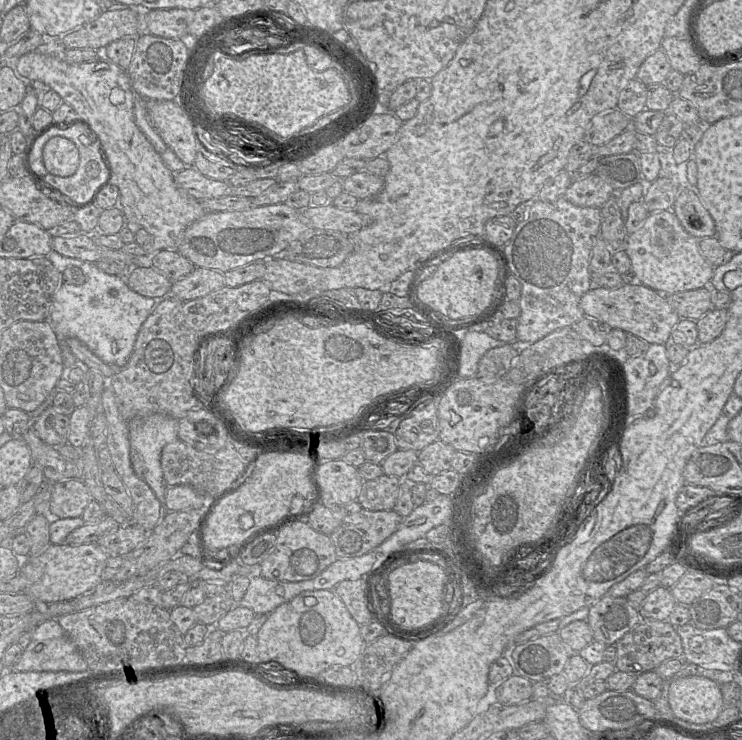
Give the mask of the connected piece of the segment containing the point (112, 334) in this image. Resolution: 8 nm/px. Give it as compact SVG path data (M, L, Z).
M54 250L45 257L61 273L61 285L54 293L48 321L61 346L63 366L74 368L78 362L85 373L89 370L84 363L76 359L66 344L68 338L77 338L106 364L116 369L124 367L133 351L141 326L160 299L153 299L136 293L128 287L124 276L107 274L101 271L95 263L66 257Z

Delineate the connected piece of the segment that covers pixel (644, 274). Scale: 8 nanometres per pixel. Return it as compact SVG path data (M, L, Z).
M672 210L650 213L641 227L628 235L622 248L631 261L631 275L625 277L633 277L639 283L663 295L672 295L710 285L714 267L701 254L699 240L684 230Z

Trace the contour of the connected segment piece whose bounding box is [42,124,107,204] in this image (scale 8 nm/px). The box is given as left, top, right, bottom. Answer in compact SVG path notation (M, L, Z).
M82 125L59 131L60 137L71 140L79 151L80 162L72 176L59 177L47 173L42 178L48 187L61 192L71 204L88 201L96 188L107 178L107 167L89 131Z

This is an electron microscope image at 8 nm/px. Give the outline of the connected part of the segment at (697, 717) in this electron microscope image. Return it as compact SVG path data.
M704 676L674 678L668 690L672 714L685 722L706 724L722 711L723 697L717 682Z

